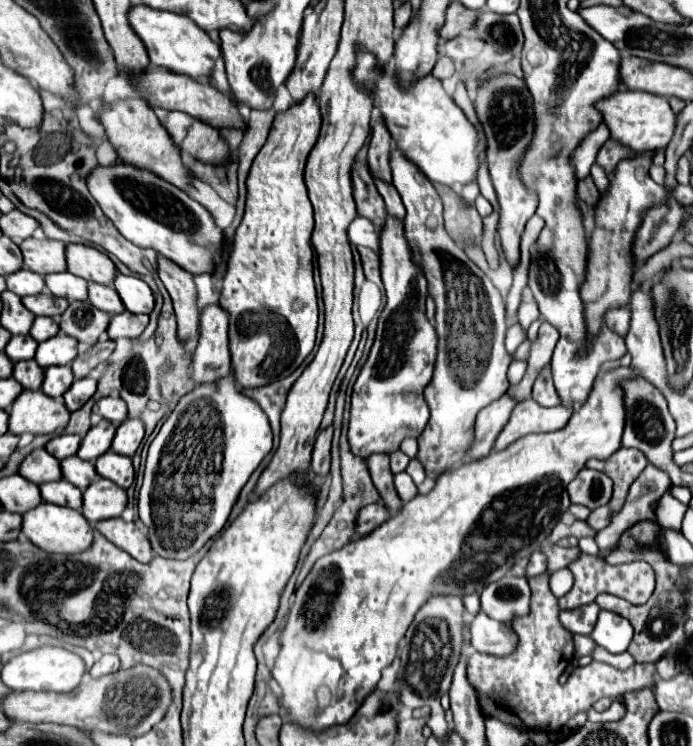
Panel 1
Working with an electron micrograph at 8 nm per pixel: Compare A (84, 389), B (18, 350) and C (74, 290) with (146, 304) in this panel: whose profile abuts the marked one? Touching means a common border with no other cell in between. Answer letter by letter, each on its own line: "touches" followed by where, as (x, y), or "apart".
A: apart
B: apart
C: apart

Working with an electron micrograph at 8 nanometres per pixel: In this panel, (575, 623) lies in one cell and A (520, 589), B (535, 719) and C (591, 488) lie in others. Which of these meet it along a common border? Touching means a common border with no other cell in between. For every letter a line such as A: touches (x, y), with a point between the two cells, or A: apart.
A: apart
B: touches (562, 624)
C: apart

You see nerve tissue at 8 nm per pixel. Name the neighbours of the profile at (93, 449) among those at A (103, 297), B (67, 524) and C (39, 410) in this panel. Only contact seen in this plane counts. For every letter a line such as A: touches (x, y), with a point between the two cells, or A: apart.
A: apart
B: apart
C: apart

